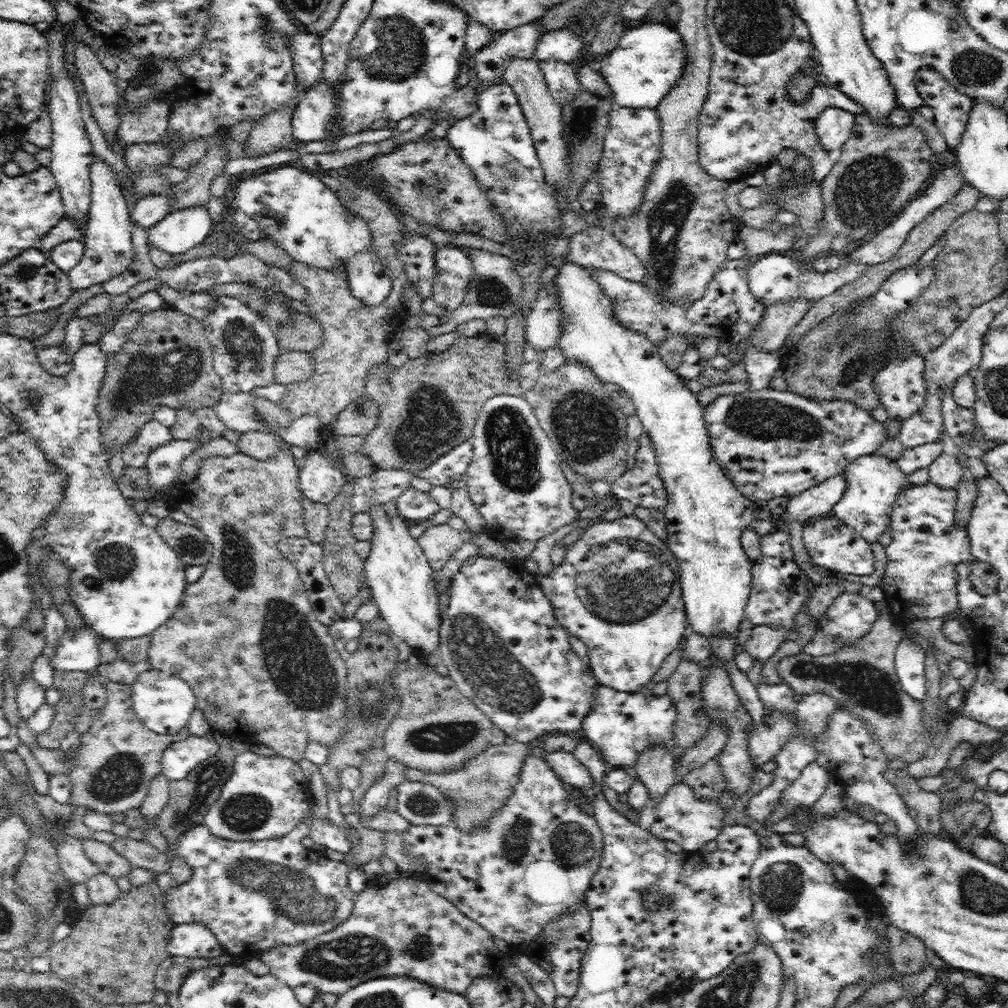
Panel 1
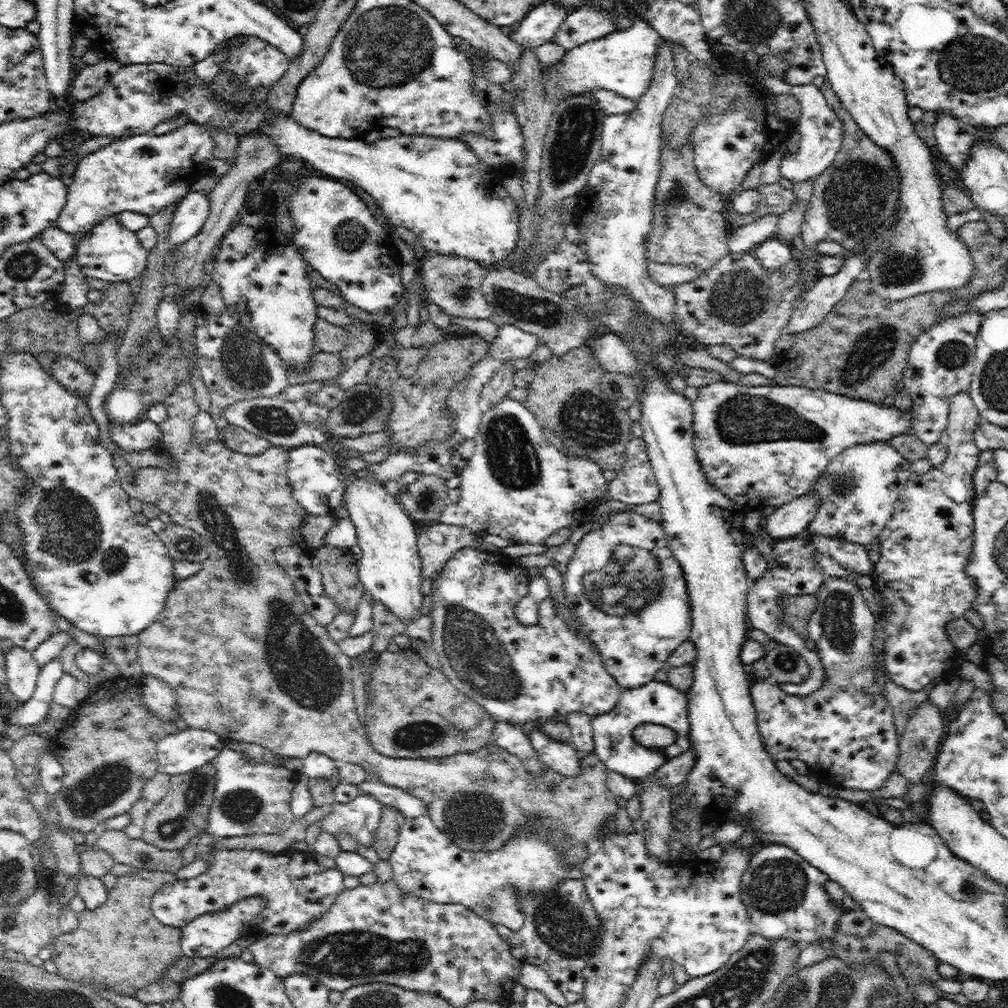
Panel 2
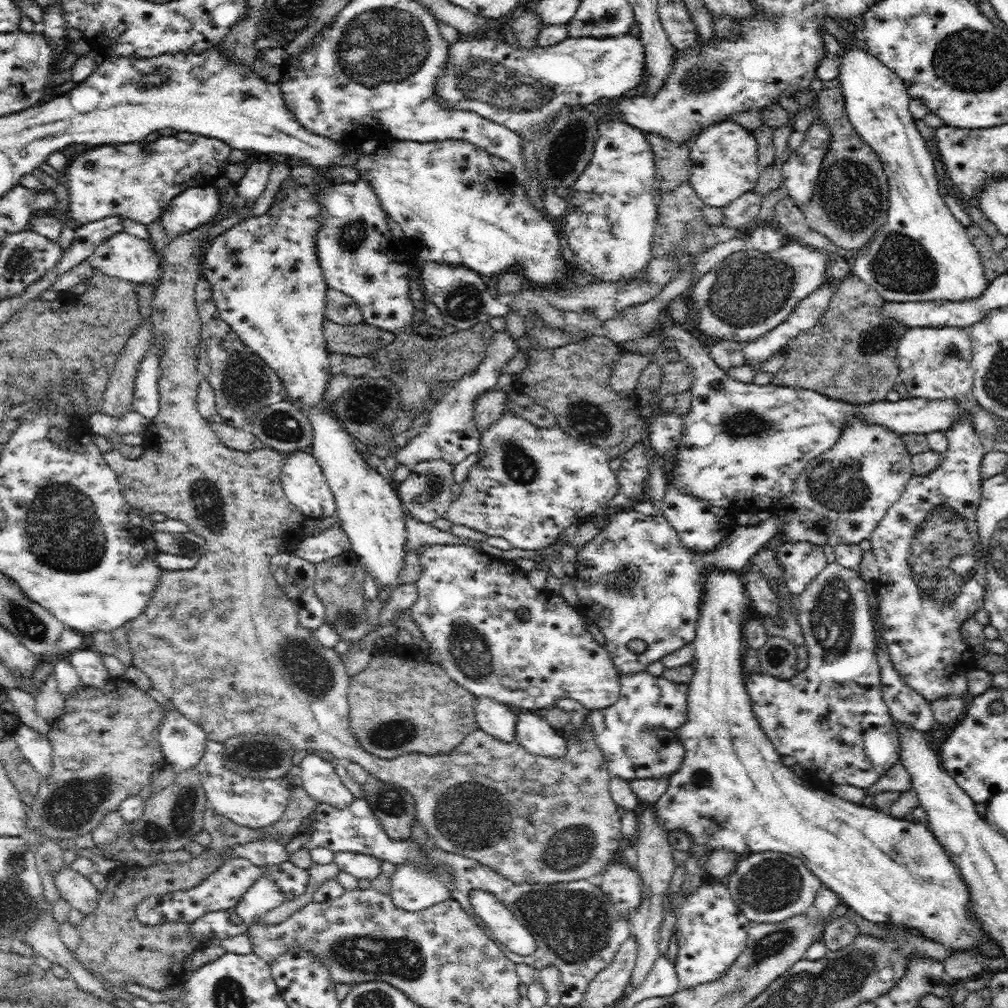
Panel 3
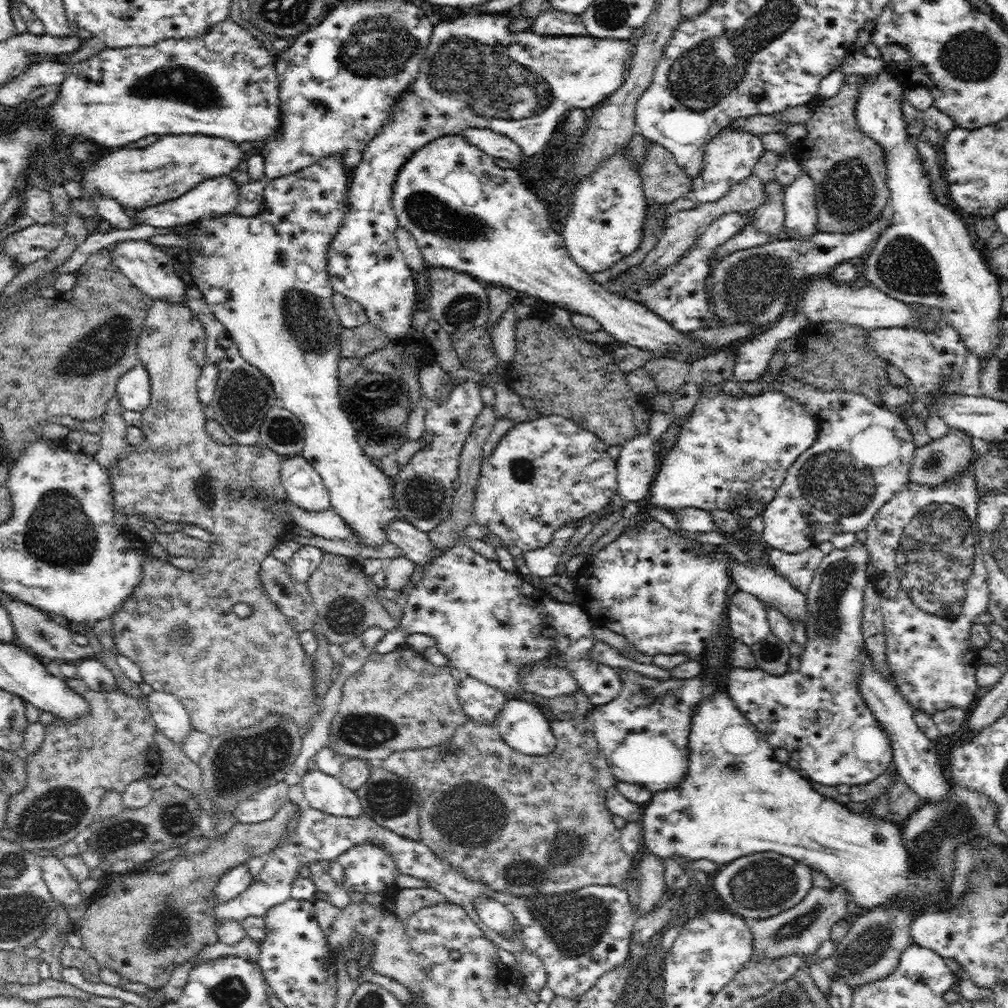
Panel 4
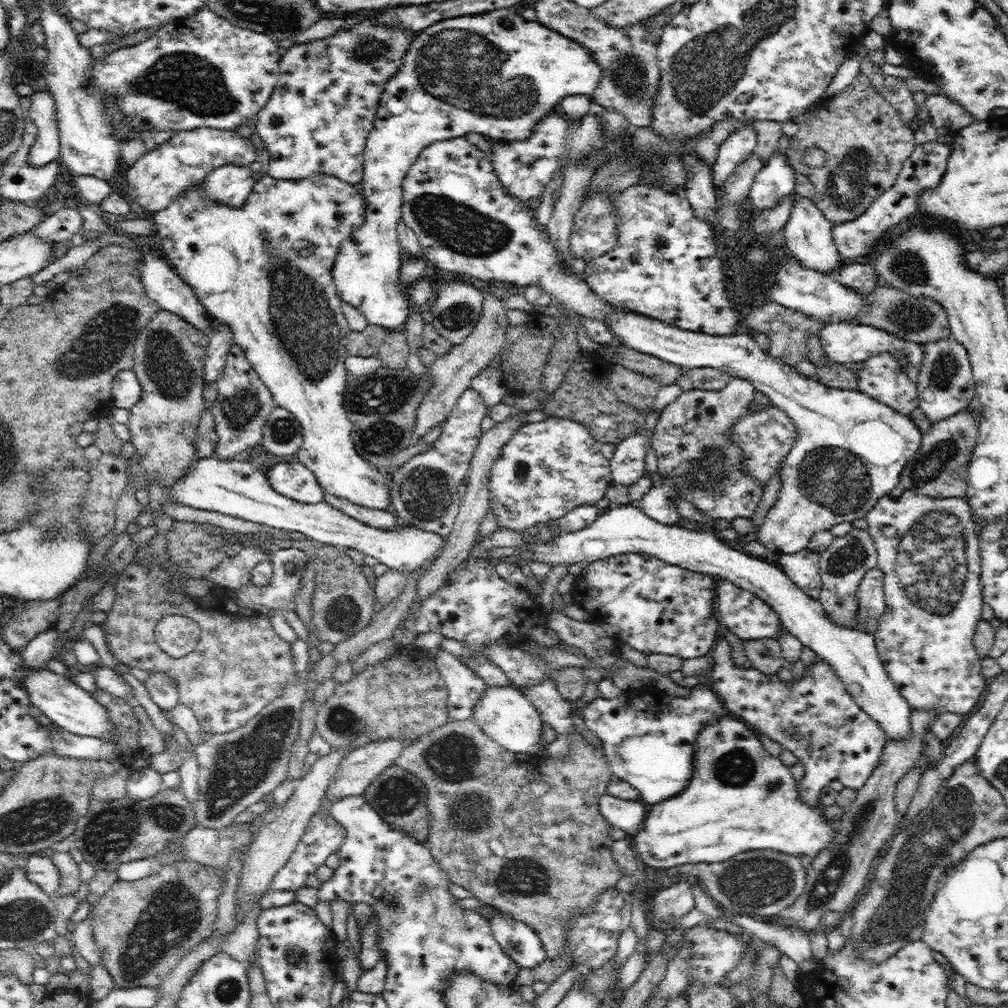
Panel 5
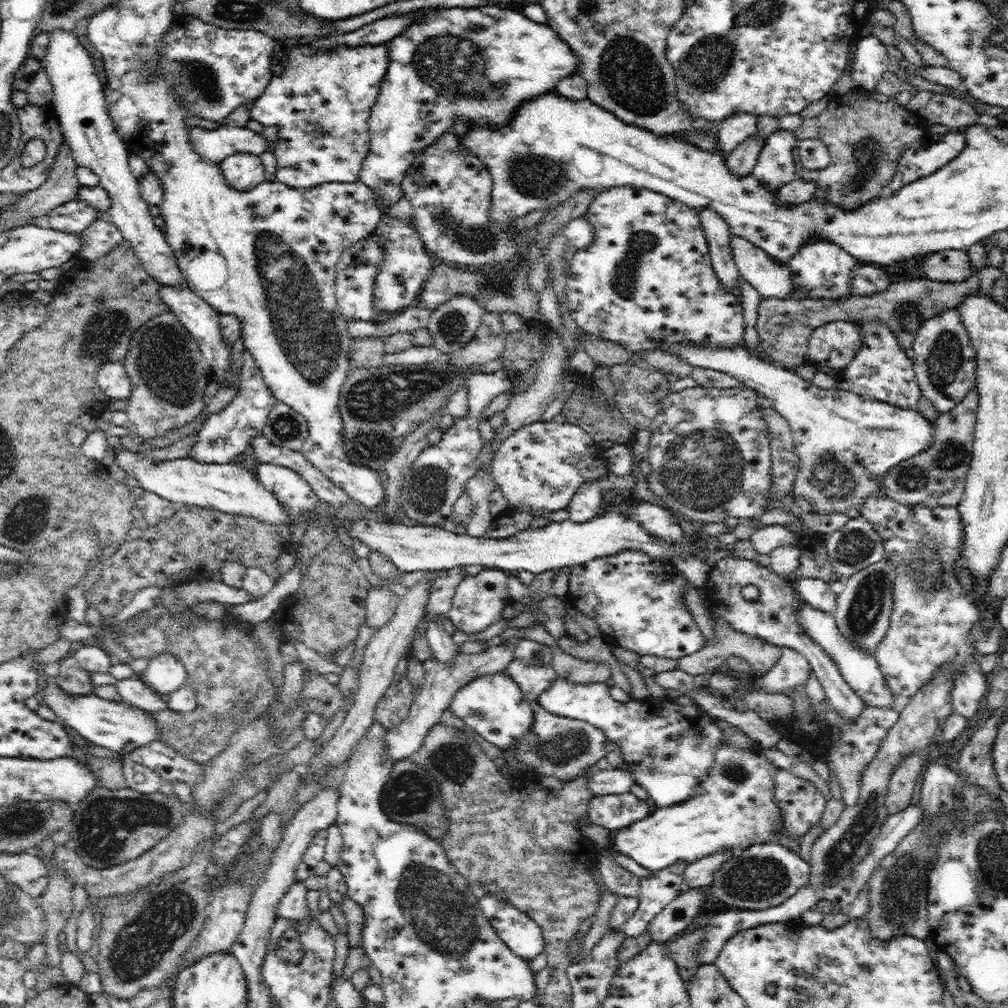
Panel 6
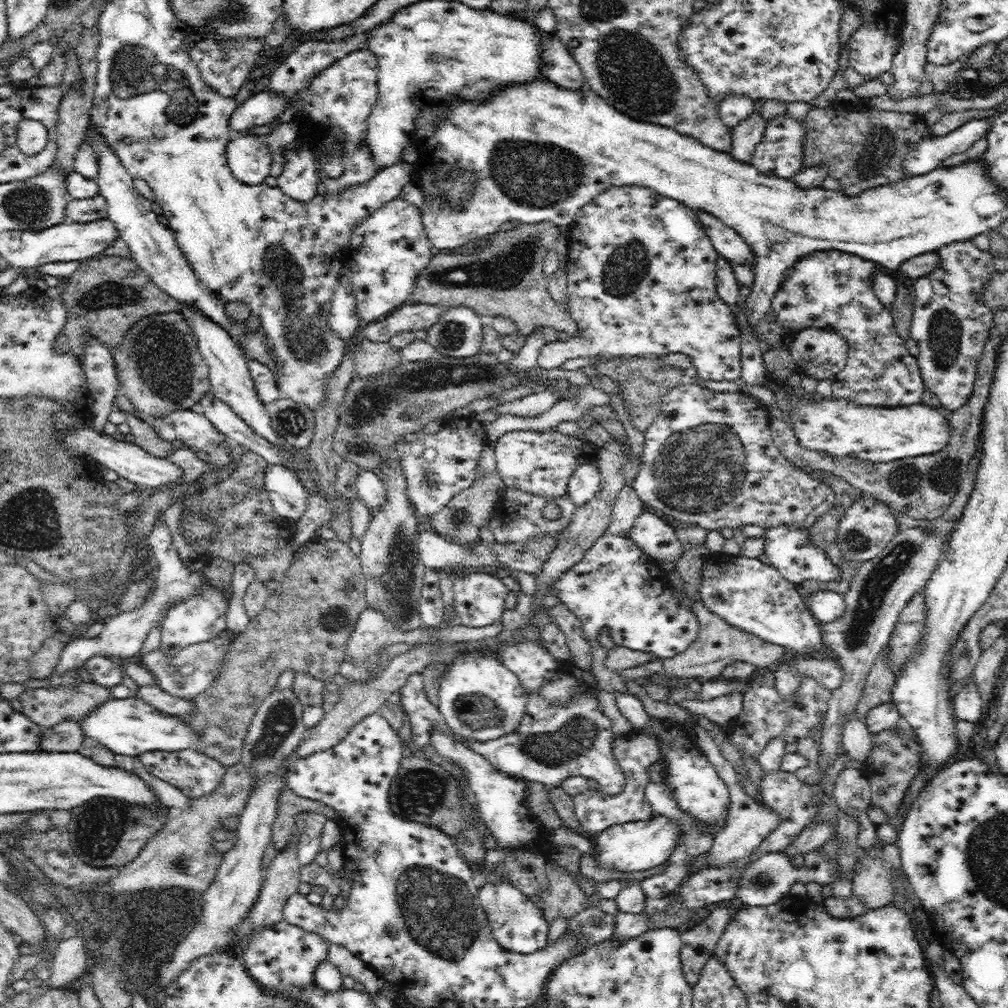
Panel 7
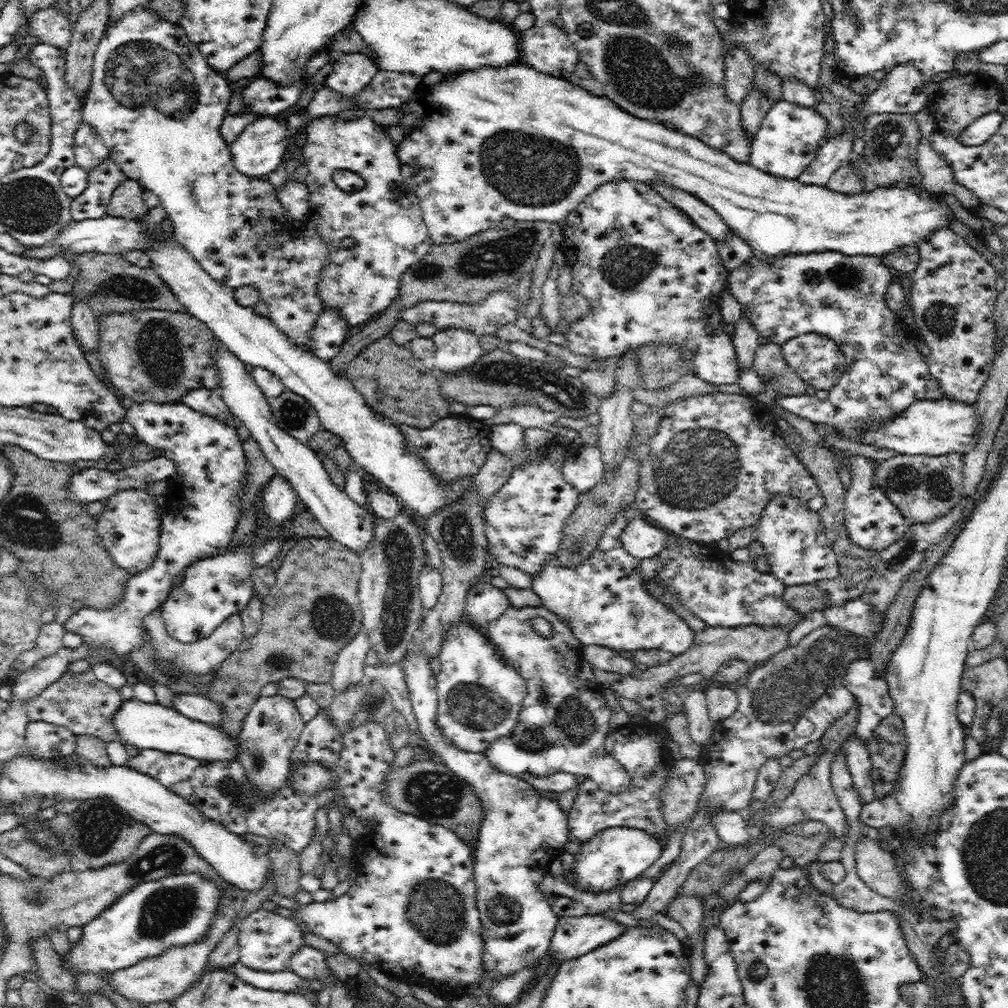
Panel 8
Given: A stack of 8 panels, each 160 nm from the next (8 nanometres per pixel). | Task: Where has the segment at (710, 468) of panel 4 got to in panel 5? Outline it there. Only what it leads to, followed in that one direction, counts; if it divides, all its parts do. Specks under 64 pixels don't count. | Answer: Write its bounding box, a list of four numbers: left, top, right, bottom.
[639,405,799,525]

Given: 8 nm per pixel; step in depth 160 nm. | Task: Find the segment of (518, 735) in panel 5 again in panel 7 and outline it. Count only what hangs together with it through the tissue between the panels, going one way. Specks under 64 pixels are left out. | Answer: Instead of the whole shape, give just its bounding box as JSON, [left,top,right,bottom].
[438,649,529,742]

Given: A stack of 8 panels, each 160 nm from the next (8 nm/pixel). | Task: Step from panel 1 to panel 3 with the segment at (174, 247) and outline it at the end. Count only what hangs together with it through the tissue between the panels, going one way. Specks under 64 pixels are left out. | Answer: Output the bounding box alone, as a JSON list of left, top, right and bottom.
[159,184,220,240]

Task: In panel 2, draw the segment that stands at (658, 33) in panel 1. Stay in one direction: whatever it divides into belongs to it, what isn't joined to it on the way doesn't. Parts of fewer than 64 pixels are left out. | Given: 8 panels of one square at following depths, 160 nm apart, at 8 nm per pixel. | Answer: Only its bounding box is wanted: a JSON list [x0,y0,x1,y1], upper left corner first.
[542,18,662,101]

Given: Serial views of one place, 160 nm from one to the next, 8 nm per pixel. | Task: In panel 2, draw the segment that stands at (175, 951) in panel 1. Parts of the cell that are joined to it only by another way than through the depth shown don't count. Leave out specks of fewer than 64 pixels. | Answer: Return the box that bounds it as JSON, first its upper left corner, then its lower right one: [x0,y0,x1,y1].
[181,897,264,958]

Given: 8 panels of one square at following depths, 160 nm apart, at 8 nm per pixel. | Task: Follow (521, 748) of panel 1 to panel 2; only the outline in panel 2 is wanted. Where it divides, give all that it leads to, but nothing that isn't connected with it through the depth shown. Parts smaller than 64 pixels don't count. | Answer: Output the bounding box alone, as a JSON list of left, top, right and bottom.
[120,382,618,874]

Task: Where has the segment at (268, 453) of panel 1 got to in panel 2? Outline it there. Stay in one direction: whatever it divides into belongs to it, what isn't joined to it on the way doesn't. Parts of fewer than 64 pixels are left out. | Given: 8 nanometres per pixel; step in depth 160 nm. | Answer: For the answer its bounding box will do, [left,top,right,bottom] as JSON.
[219,424,271,455]

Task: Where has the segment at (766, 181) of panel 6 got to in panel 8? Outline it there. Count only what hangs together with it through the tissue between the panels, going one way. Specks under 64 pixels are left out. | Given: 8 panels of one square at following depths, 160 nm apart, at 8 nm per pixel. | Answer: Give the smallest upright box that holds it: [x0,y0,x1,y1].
[749,99,828,179]

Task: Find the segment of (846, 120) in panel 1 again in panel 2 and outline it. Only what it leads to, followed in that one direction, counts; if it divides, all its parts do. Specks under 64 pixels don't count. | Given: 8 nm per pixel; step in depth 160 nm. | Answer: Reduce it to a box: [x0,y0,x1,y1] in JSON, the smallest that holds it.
[753,65,842,183]

